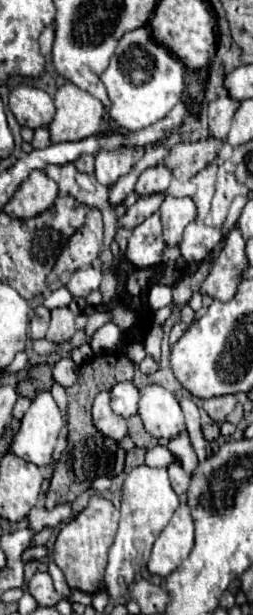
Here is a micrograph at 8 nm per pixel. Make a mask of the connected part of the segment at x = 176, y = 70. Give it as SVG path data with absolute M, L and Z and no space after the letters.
M147 27L129 31L121 37L109 67L103 71L101 81L107 87L107 95L111 101L111 121L119 129L137 131L149 127L151 123L163 119L177 101L181 101L185 91L185 67L183 63L171 55L163 45L159 45Z

